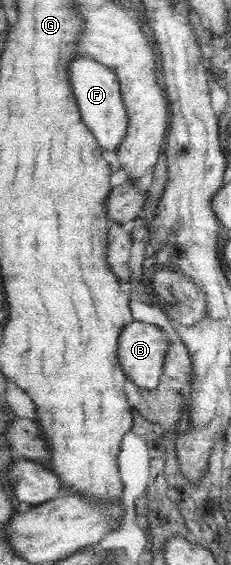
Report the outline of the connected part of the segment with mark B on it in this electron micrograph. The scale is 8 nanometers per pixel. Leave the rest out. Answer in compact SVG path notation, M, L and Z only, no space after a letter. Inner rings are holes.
M131 321L126 324L117 338L117 362L133 385L145 390L153 390L160 380L161 366L165 358L165 350L169 348L170 339L155 324Z

